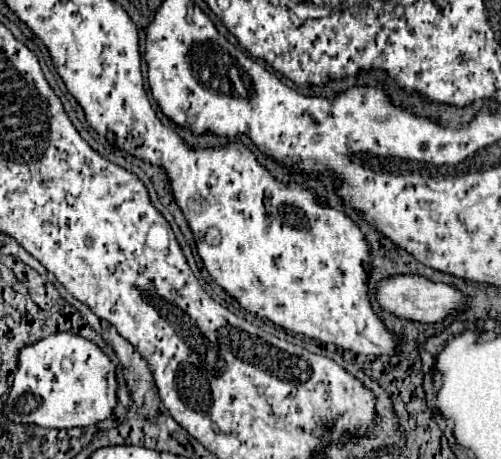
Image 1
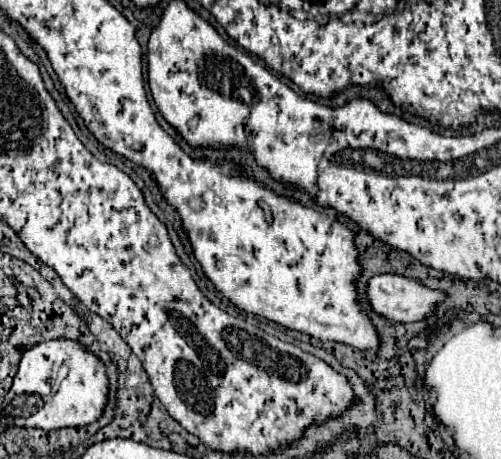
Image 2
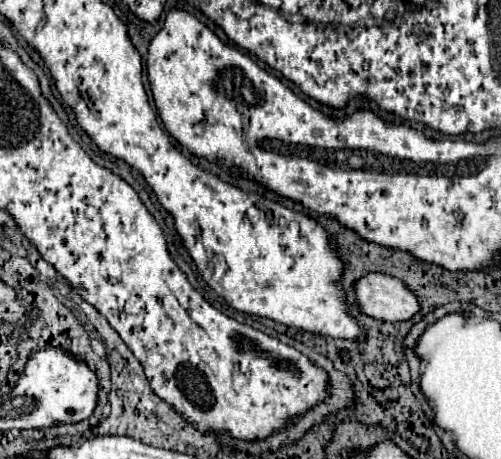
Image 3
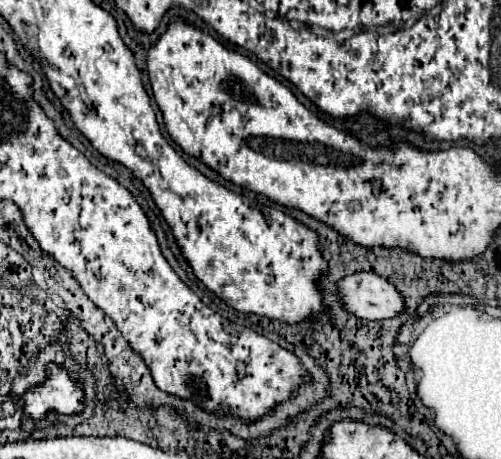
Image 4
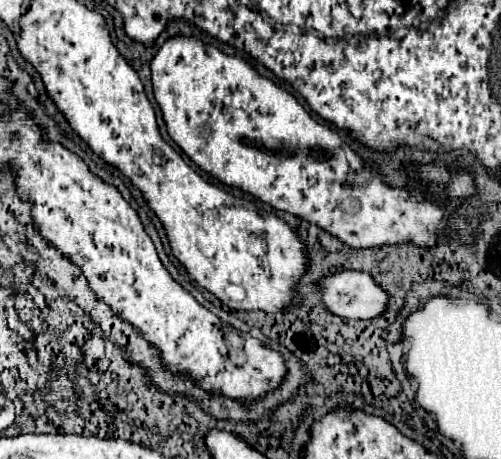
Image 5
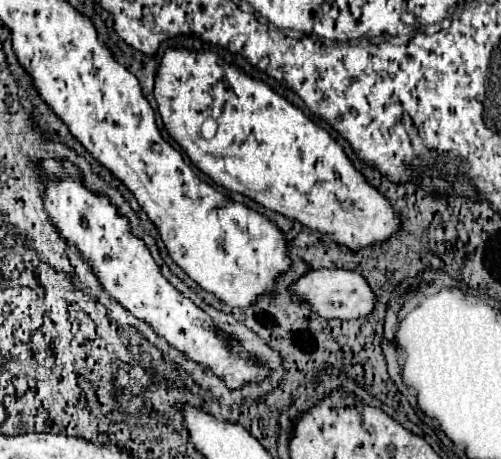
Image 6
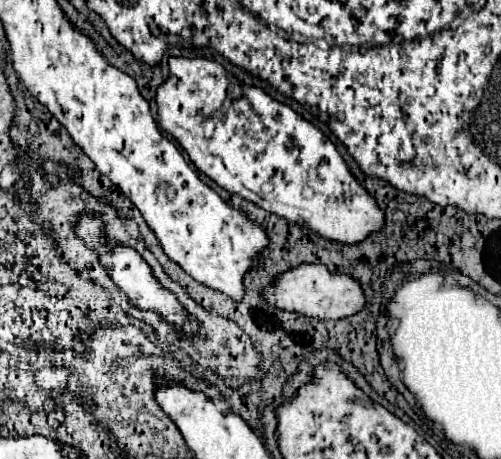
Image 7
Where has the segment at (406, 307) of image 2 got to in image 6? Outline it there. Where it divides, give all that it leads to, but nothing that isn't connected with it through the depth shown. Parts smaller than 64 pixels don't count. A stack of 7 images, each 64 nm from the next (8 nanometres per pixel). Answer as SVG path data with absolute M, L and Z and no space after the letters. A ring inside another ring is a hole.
M308 270L302 274L296 282L290 284L290 292L294 298L310 304L312 312L322 316L322 318L340 318L340 320L350 320L350 318L360 318L368 316L374 310L374 294L364 280L362 274L350 272L350 270Z

